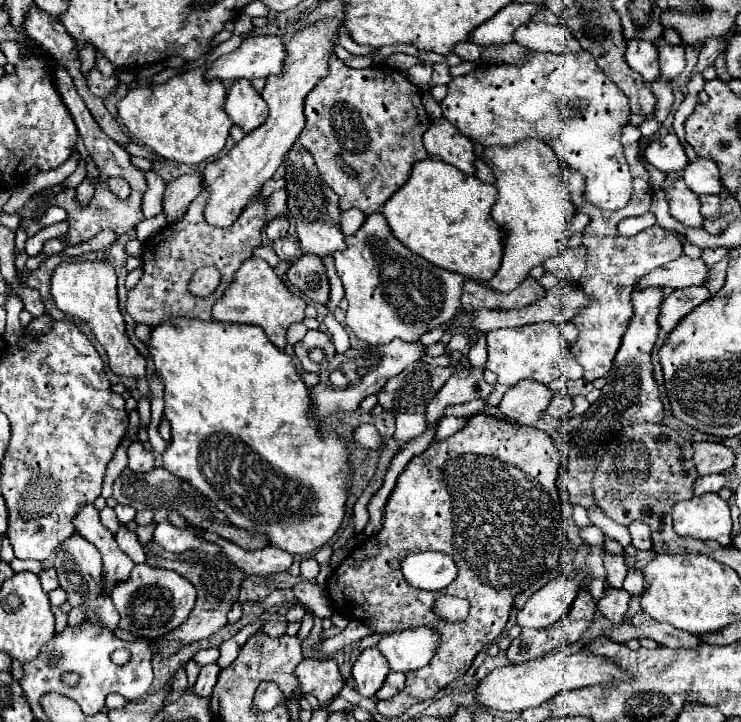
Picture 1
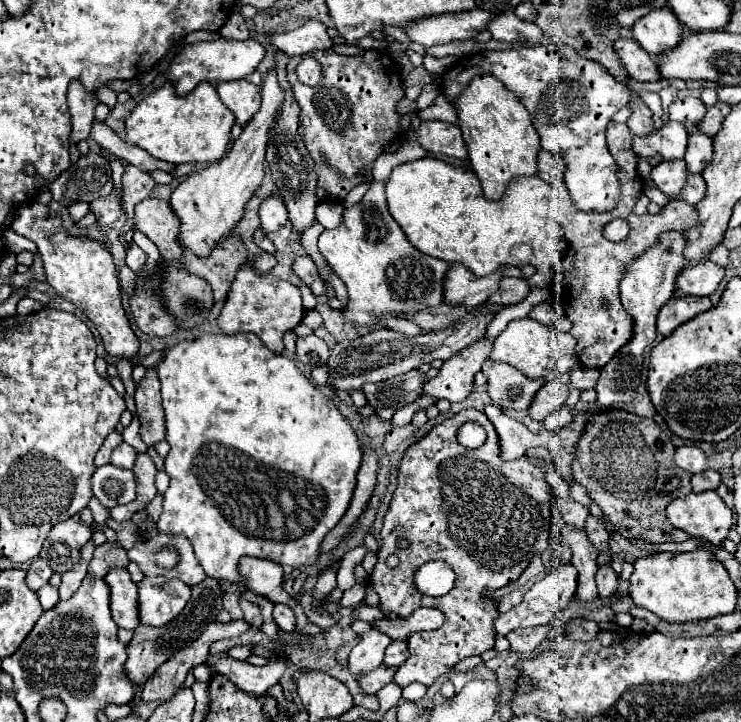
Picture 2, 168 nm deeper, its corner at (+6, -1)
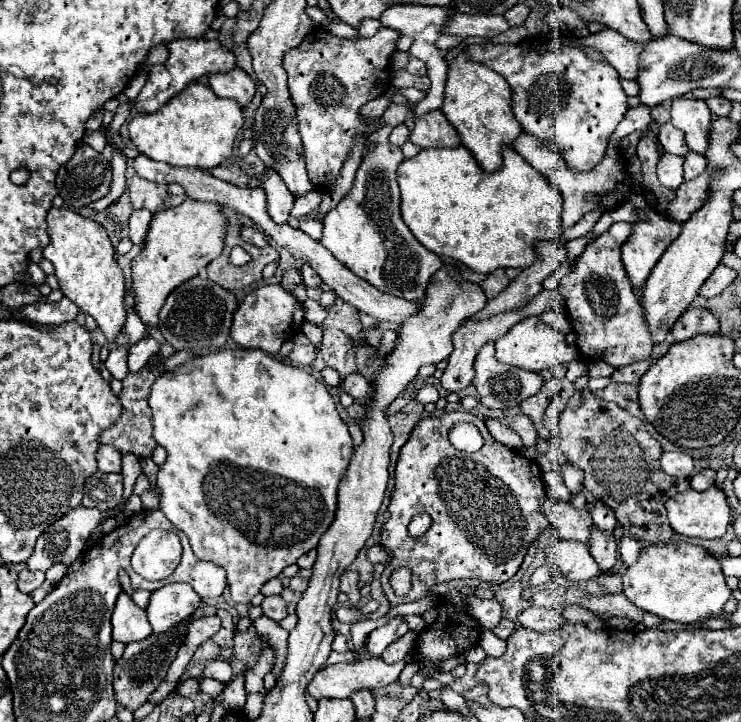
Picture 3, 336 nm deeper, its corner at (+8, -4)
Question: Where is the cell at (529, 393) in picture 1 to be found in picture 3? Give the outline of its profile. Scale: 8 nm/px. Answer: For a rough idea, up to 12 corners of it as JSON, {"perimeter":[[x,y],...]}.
{"perimeter":[[494,342],[474,360],[478,398],[488,408],[512,408],[534,396],[536,372],[500,364]]}

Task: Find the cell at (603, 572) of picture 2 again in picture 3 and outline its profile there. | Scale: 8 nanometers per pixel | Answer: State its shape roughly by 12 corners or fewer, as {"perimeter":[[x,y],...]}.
{"perimeter":[[592,524],[590,554],[606,572],[616,564],[614,534]]}

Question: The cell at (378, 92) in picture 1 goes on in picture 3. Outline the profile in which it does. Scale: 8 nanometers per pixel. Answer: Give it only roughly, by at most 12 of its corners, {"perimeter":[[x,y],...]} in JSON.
{"perimeter":[[314,28],[284,54],[308,176],[336,180],[400,32]]}

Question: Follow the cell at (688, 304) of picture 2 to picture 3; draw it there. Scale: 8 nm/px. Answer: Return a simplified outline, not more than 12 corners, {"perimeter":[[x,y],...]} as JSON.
{"perimeter":[[688,308],[672,326],[678,342],[720,334],[706,308]]}

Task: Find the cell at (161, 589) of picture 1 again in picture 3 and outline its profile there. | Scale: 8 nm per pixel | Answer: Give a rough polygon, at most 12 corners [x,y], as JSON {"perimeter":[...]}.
{"perimeter":[[188,584],[152,592],[156,634],[188,620],[202,598]]}

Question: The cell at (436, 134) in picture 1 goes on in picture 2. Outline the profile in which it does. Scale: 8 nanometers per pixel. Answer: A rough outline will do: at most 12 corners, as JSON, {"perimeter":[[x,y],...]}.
{"perimeter":[[422,121],[415,134],[428,153],[468,159],[462,131]]}

